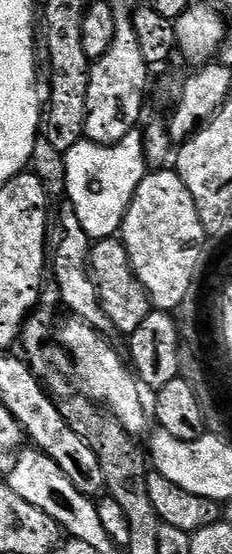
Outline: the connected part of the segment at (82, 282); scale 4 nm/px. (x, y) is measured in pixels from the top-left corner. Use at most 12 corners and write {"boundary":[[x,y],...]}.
{"boundary":[[64,203],[49,264],[62,307],[112,331],[91,275],[90,236]]}

